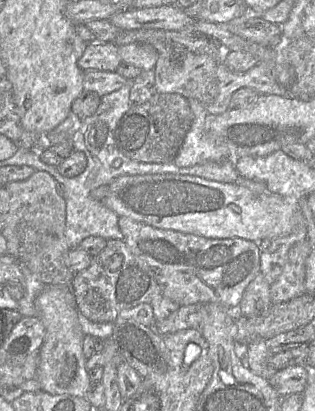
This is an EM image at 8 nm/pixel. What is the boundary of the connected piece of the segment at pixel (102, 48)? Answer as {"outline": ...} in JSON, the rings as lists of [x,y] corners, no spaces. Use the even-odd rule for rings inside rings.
{"outline":[[[113,42],[88,44],[78,60],[78,65],[83,71],[115,72],[122,61],[118,48]]]}

